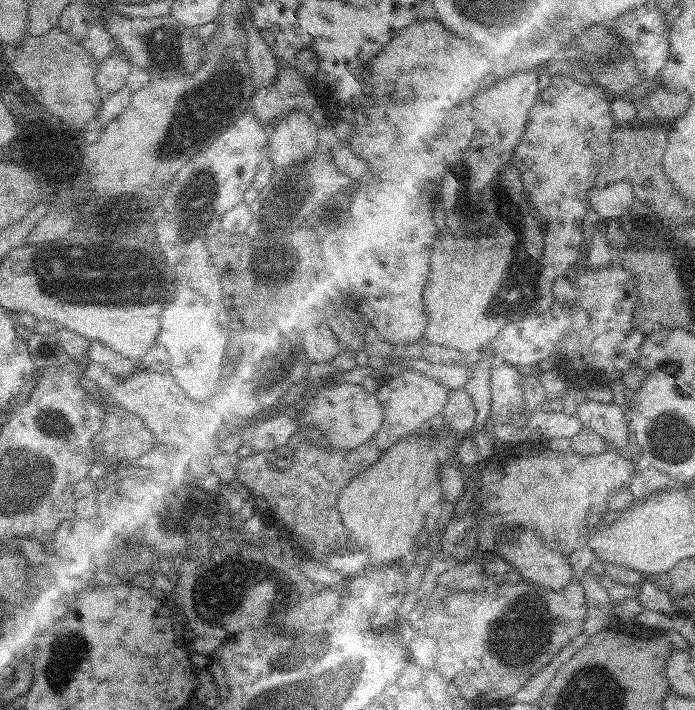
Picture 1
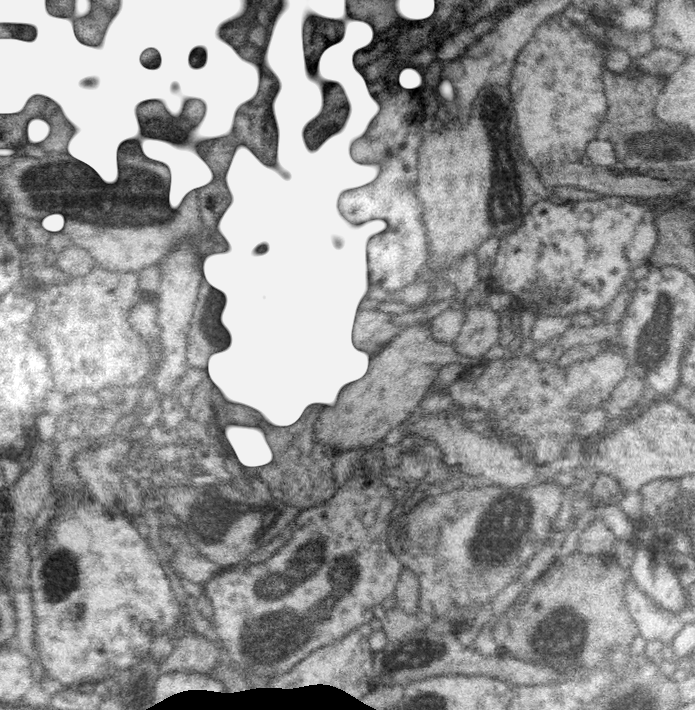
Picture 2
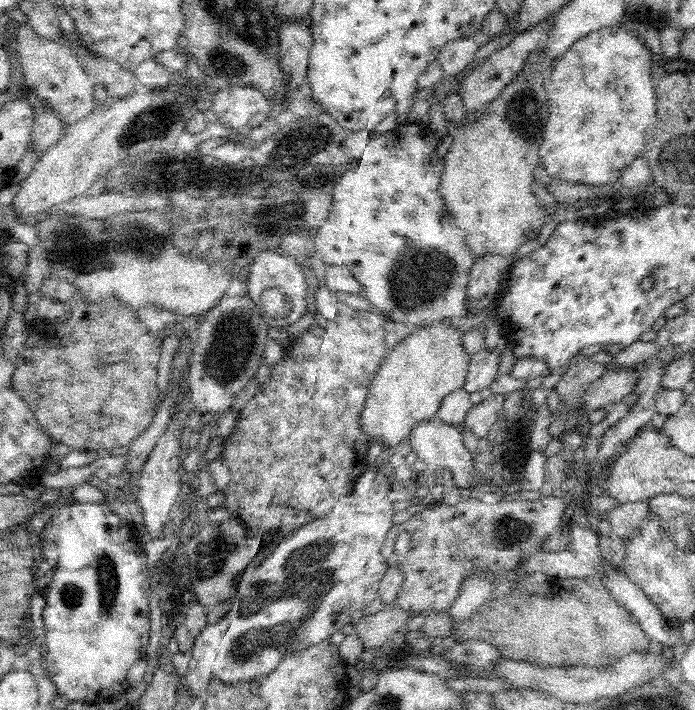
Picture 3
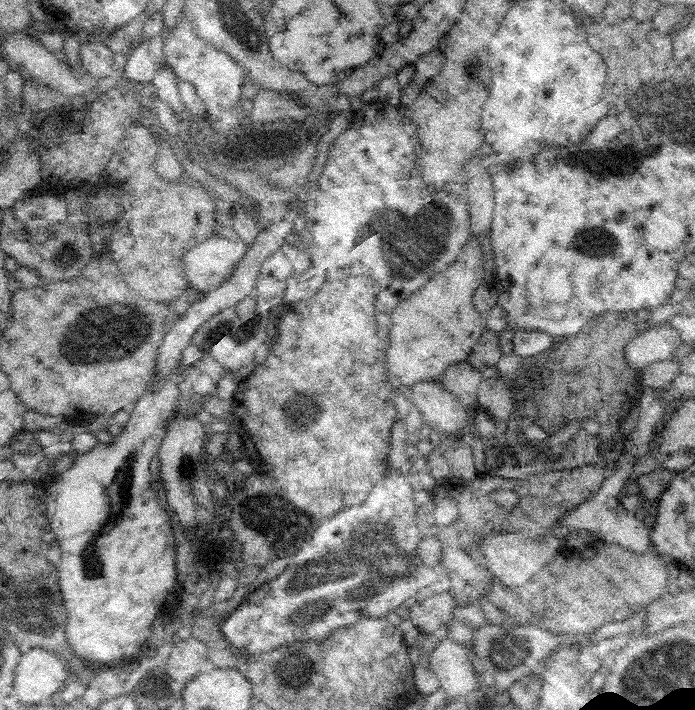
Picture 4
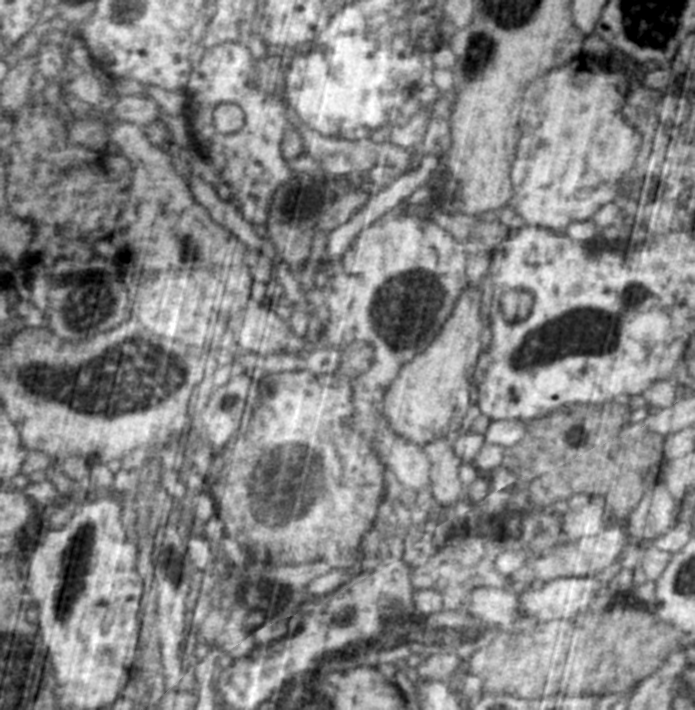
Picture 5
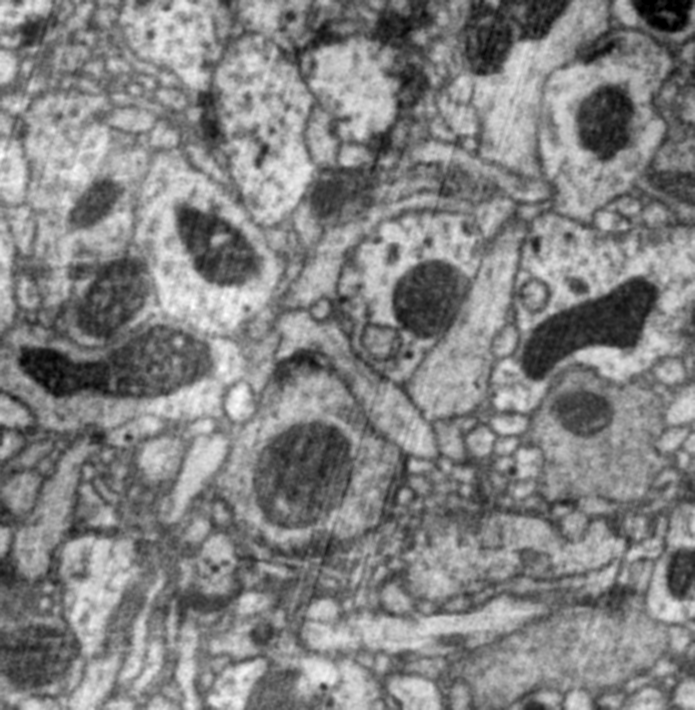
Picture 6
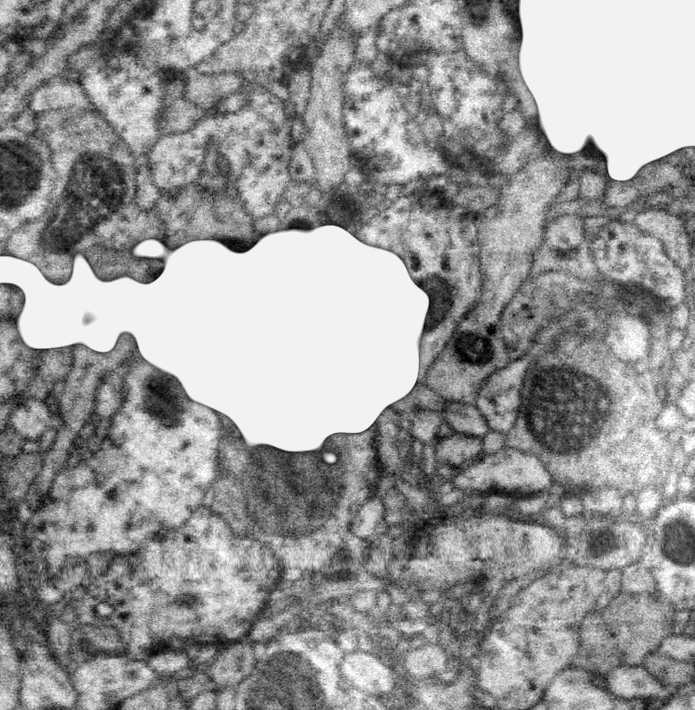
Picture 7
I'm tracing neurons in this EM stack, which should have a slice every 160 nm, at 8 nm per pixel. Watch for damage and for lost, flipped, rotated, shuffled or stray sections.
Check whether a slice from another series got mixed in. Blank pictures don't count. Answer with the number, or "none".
none

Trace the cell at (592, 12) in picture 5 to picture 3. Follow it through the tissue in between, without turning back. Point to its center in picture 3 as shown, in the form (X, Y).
(601, 6)

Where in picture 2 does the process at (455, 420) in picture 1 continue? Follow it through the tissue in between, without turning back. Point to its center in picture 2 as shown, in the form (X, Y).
(447, 325)

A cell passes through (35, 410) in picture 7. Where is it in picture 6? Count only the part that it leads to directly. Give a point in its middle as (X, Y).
(1, 409)

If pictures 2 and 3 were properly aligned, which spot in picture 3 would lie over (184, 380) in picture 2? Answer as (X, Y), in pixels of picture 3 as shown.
(192, 422)

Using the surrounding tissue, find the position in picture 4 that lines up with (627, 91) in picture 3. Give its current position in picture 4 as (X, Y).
(567, 68)

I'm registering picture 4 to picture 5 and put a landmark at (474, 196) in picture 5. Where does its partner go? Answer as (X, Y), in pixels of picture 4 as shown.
(451, 128)

